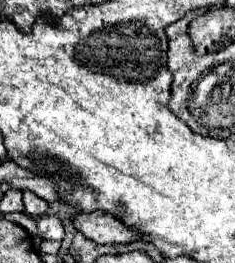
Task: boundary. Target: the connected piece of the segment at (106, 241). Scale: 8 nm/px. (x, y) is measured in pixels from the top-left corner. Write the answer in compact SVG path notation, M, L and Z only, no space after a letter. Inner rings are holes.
M92 211L92 213L78 213L74 219L76 231L80 231L84 237L92 239L94 243L100 245L110 245L110 243L130 243L138 239L134 231L122 225L120 219L116 219L110 213L104 211Z

